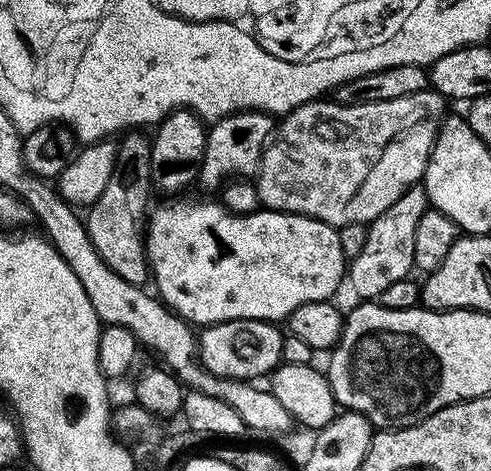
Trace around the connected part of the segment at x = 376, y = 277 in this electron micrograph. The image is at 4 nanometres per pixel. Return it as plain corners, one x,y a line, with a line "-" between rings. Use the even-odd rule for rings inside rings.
416,186
405,190
385,214
381,214
377,219
367,225
367,237
365,247
361,249
361,254
357,254
355,260
350,261
349,271
345,280
353,291
359,295
358,299
363,302
378,301
379,295
392,282
401,282
412,275
415,263
413,262
413,241
417,231
417,221
421,219
421,214
429,206
427,190
422,186

